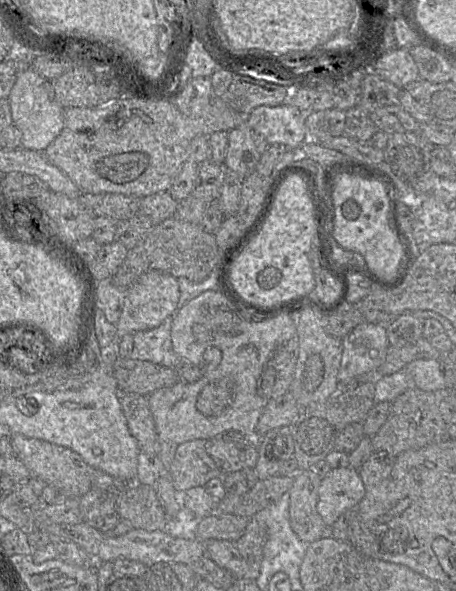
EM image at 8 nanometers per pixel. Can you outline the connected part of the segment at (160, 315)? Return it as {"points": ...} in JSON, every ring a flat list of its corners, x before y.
{"points":[[152,270,144,273,140,278,126,290,126,297,116,324,117,334,112,343,117,346,121,338,128,333,150,330,161,325,164,320,173,314,177,308,180,290,177,278,168,273]]}

